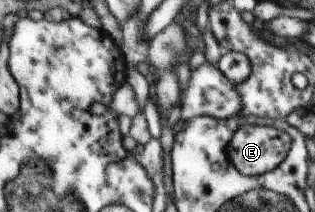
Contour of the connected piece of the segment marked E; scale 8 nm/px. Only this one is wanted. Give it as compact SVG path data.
M243 124L229 145L234 168L247 176L258 176L277 167L290 146L287 132L272 126Z

